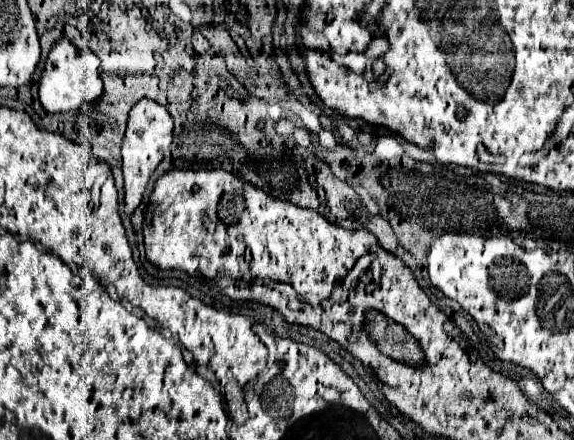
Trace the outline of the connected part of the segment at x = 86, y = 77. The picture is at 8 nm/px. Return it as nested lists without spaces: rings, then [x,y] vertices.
[[[66,37],[54,41],[48,57],[44,59],[42,77],[38,81],[38,97],[48,113],[82,111],[88,101],[96,101],[102,95],[102,79],[98,73],[100,59],[90,49],[76,49]]]

